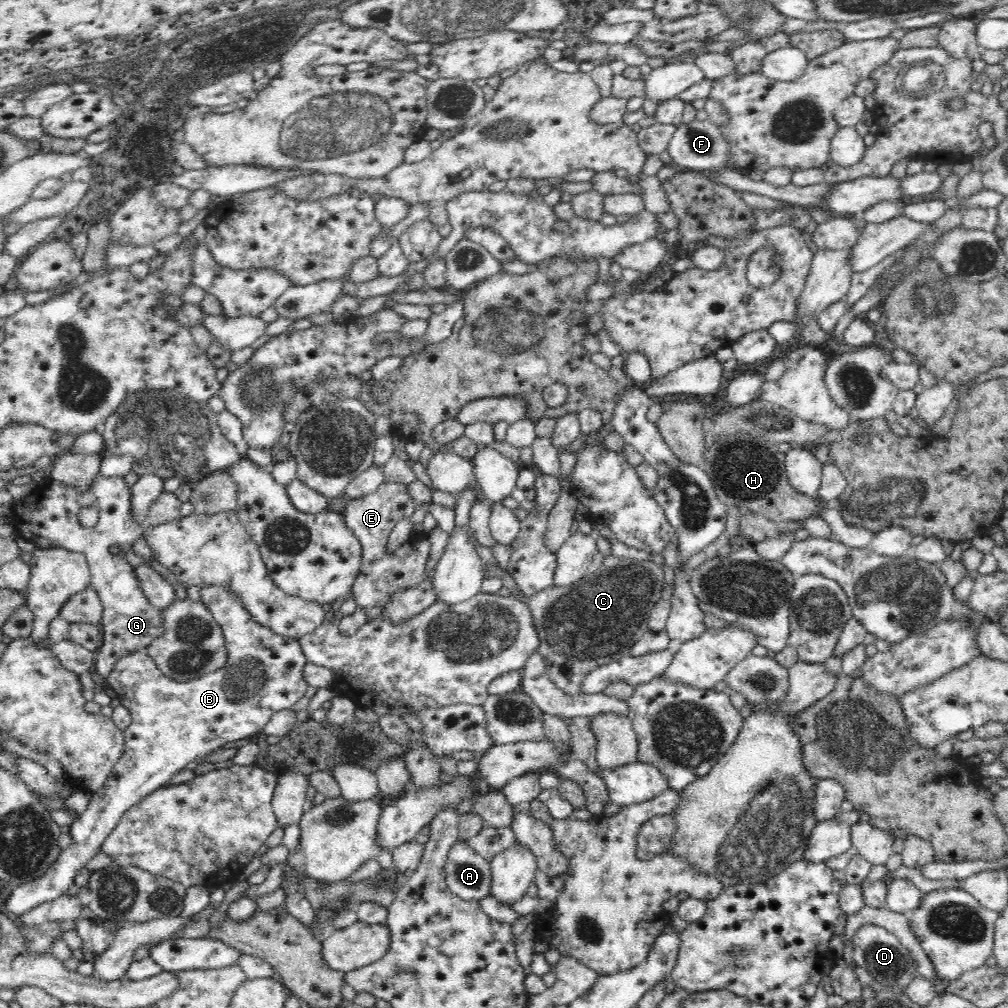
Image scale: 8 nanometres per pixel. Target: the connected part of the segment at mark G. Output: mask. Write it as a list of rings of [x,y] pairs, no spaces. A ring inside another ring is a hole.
[[[99,477],[96,483],[85,493],[80,493],[75,486],[62,484],[51,479],[45,485],[39,485],[31,493],[12,503],[13,513],[10,524],[17,534],[34,542],[40,549],[63,548],[72,552],[81,552],[87,558],[91,570],[91,585],[98,593],[103,604],[103,615],[100,627],[103,633],[103,644],[95,654],[96,671],[103,677],[103,682],[95,686],[93,700],[100,706],[109,705],[112,698],[104,691],[109,687],[107,676],[114,664],[135,650],[146,651],[147,646],[157,637],[163,635],[164,625],[162,610],[154,608],[138,582],[134,566],[124,559],[126,552],[143,536],[145,526],[139,526],[130,509],[132,503],[131,487],[124,477]],[[86,506],[95,506],[99,511],[98,523],[93,528],[84,528],[78,520],[78,514]],[[110,546],[121,549],[119,555],[110,552]]]

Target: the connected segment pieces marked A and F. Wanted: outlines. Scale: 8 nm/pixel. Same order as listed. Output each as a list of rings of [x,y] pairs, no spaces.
[[[460,838],[453,844],[448,862],[444,866],[445,881],[449,889],[464,901],[479,901],[489,896],[491,892],[491,862],[479,856],[468,841]]]
[[[694,119],[677,127],[667,151],[672,157],[674,166],[681,166],[690,171],[708,172],[726,167],[730,147],[728,141],[722,137],[718,126],[709,122],[709,119],[703,121]]]

